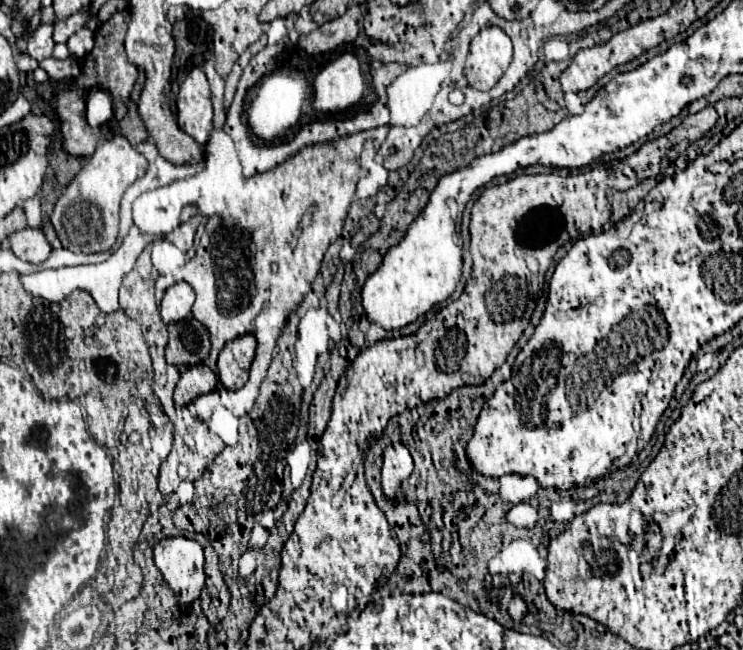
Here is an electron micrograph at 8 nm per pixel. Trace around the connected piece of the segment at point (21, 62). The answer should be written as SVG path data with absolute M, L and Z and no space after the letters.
M19 53L15 56L19 70L25 73L33 72L39 67L39 63L28 54Z

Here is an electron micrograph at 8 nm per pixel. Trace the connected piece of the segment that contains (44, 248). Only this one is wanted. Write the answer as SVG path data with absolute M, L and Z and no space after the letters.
M26 227L22 231L16 231L10 235L10 245L16 257L30 261L30 263L42 263L48 259L52 247L46 241L42 229Z

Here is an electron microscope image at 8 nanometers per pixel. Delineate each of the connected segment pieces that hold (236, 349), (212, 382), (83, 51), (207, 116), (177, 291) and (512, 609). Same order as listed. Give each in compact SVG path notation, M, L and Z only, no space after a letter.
M246 333L220 351L218 357L218 377L222 385L230 391L240 389L248 381L248 371L256 353L256 337Z
M198 363L198 367L184 369L180 375L180 381L176 383L176 391L174 391L176 407L188 405L198 395L206 395L214 391L216 383L218 383L218 377L204 363Z
M82 27L74 35L70 35L70 39L66 41L66 47L70 49L72 57L86 57L94 47L94 33L90 29Z
M194 67L178 93L178 125L182 131L192 135L198 143L206 145L212 131L212 105L210 85L202 67Z
M180 281L166 289L164 299L160 303L160 315L164 323L176 323L190 315L194 305L194 291L188 283Z
M512 597L512 603L508 605L508 613L514 621L520 621L524 615L526 615L528 607L526 607L526 601L522 597Z

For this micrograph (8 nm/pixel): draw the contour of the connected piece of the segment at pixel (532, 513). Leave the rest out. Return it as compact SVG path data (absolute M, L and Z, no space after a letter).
M518 503L504 515L504 519L508 523L516 525L516 527L532 529L536 525L536 521L538 521L538 511L532 505L528 505L528 503Z

